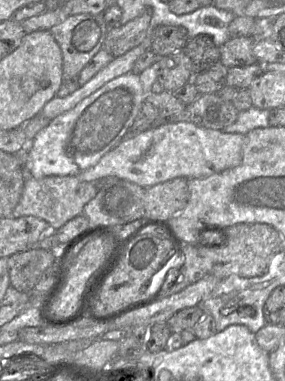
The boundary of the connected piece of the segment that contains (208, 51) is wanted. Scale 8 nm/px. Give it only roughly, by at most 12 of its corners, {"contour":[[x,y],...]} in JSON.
{"contour":[[210,35],[188,40],[184,50],[194,75],[220,64]]}

